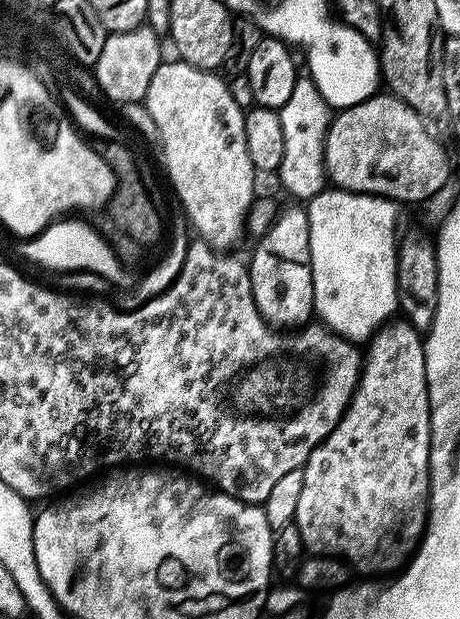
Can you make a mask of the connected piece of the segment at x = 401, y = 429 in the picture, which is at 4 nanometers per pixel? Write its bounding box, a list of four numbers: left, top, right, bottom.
[295,320,430,576]

